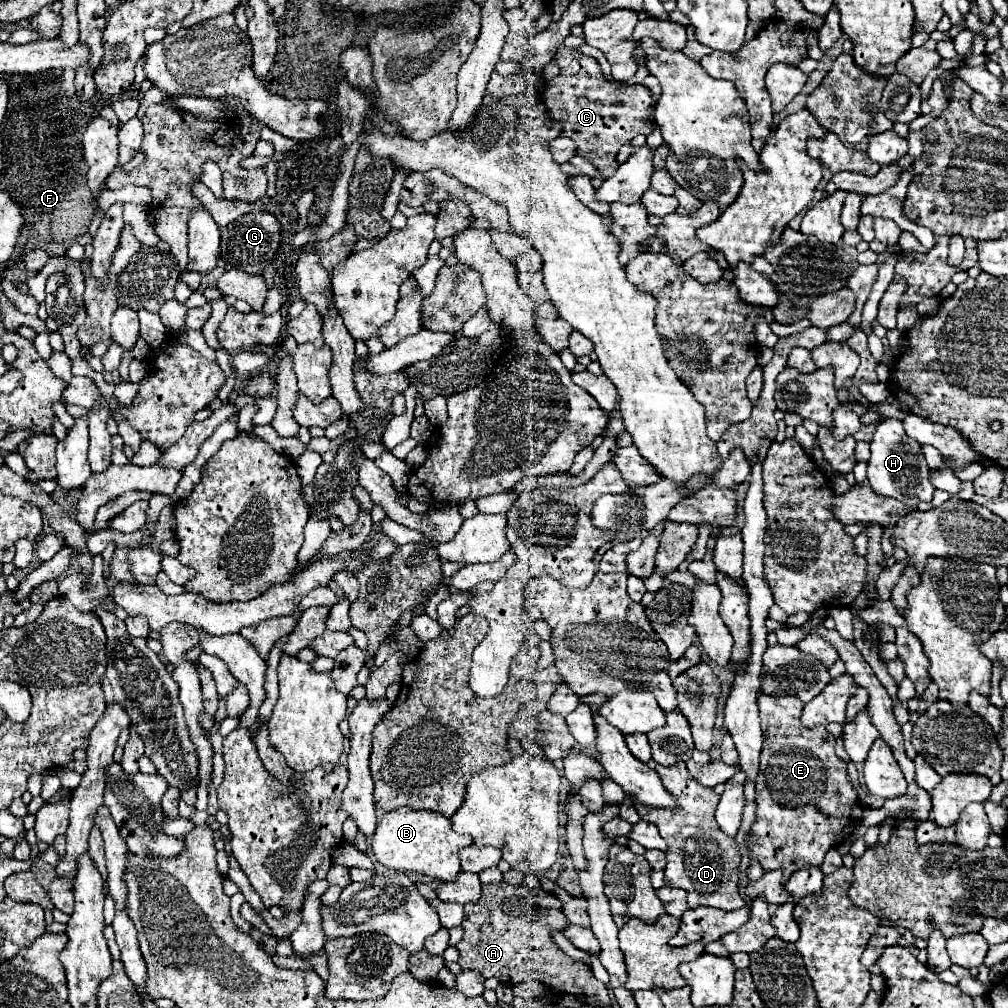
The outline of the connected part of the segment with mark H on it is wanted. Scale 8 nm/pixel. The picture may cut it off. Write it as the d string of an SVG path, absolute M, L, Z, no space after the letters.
M885 417L877 423L871 441L871 459L867 465L867 479L877 495L895 497L899 501L913 501L913 505L917 505L917 501L931 501L935 487L929 481L929 467L925 455L917 441L907 437L901 419Z

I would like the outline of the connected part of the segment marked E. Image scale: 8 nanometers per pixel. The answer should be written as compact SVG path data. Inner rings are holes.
M759 697L759 715L765 743L761 751L759 775L755 779L757 823L753 825L751 857L757 859L765 871L781 869L785 877L783 883L793 871L805 865L821 865L825 853L831 847L837 847L857 829L863 813L857 791L847 779L845 763L835 755L835 737L823 725L813 725L813 729L805 729L805 725L801 725L801 711L803 703L797 697Z

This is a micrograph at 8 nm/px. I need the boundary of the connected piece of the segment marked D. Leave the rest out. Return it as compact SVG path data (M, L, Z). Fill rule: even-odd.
M675 763L671 767L657 765L655 771L663 779L665 789L679 799L679 809L655 809L635 801L635 807L641 819L651 821L661 831L661 837L667 841L667 867L665 877L669 887L681 887L687 891L689 907L717 907L723 911L741 909L745 905L743 897L737 891L737 873L739 873L739 849L733 837L721 833L715 823L715 809L719 795L713 789L699 785L687 771L685 763Z

